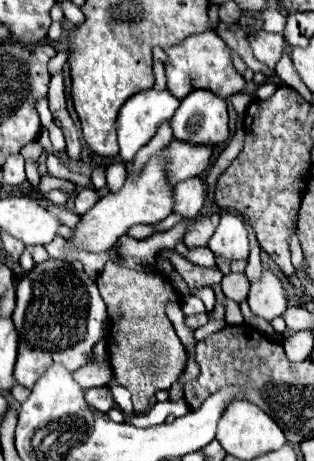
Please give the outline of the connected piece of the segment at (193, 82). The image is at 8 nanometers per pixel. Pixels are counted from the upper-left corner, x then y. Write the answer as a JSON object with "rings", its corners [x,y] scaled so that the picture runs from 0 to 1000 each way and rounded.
{"rings":[[[643,69],[592,82],[567,100],[548,100],[529,108],[529,165],[535,165],[535,195],[567,213],[586,217],[611,195],[656,191],[682,200],[701,213],[726,213],[752,200],[771,200],[783,187],[783,174],[752,156],[739,139],[739,108],[732,100],[688,74],[688,69]]]}

